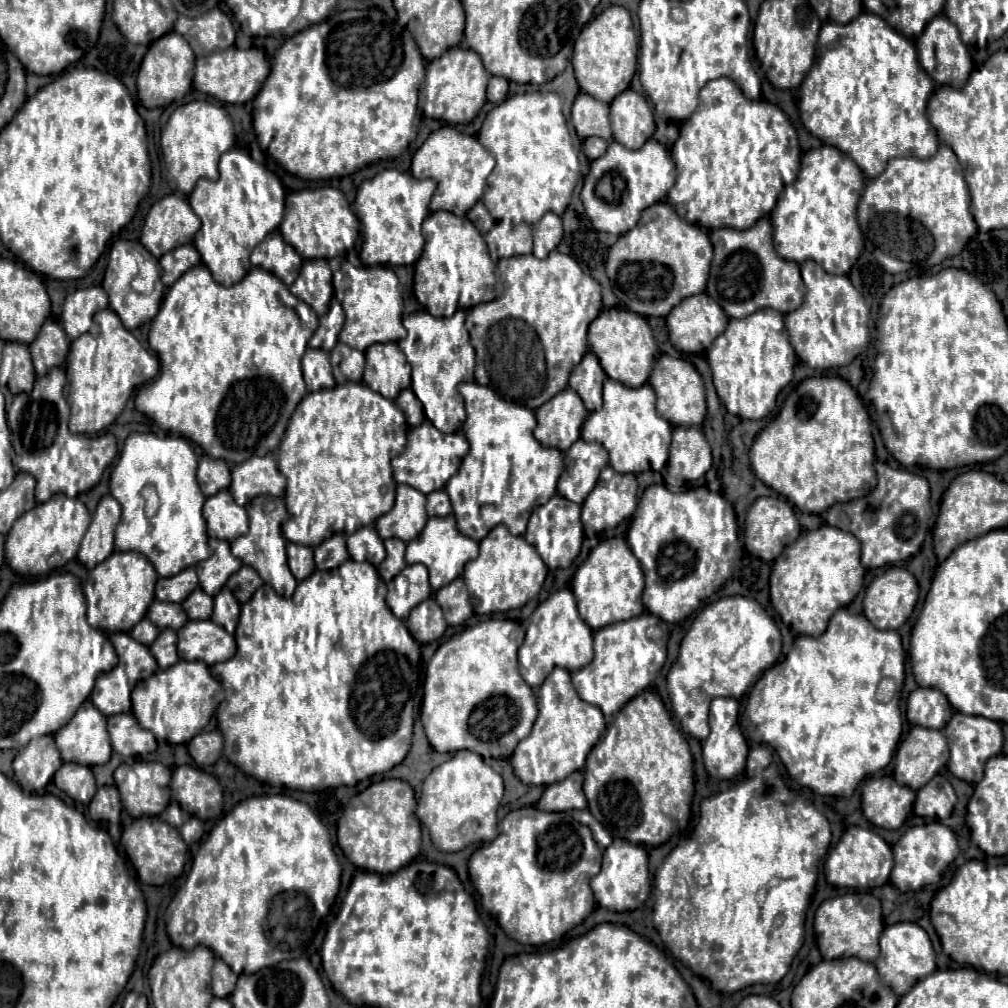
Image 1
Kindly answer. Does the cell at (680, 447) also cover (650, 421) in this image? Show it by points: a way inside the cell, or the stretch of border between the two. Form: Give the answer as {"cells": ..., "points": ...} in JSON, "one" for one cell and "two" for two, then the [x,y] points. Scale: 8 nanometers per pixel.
{"cells":"two","points":[[661,472],[664,470],[664,467],[667,466],[666,464],[669,456],[669,446],[671,446],[672,442],[673,428]]}

